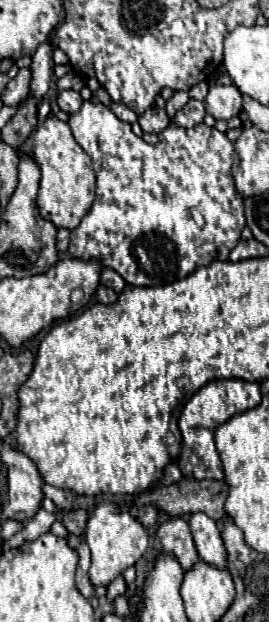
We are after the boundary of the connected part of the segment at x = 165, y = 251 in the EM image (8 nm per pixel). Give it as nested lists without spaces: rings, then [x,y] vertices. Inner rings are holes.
[[[84,101],[82,109],[70,117],[70,127],[72,133],[76,137],[76,141],[80,143],[80,147],[90,155],[92,165],[94,165],[94,173],[96,173],[96,201],[92,205],[92,209],[88,211],[88,215],[82,219],[82,223],[72,229],[70,235],[70,249],[68,253],[72,257],[78,259],[102,259],[104,267],[112,267],[116,273],[120,273],[124,277],[126,283],[130,285],[140,285],[140,287],[156,287],[156,285],[168,285],[172,281],[184,279],[190,273],[194,273],[198,267],[208,265],[210,261],[226,261],[230,251],[236,247],[236,243],[240,241],[240,233],[246,225],[244,221],[244,205],[240,199],[240,193],[236,193],[236,185],[234,185],[234,177],[232,177],[232,161],[234,161],[234,145],[230,143],[230,139],[220,133],[214,127],[206,127],[204,123],[194,125],[190,129],[184,129],[180,125],[168,125],[162,133],[160,133],[160,141],[156,145],[148,145],[144,139],[136,137],[132,133],[130,123],[120,121],[110,107],[102,105],[102,103],[92,103],[92,101]]]

